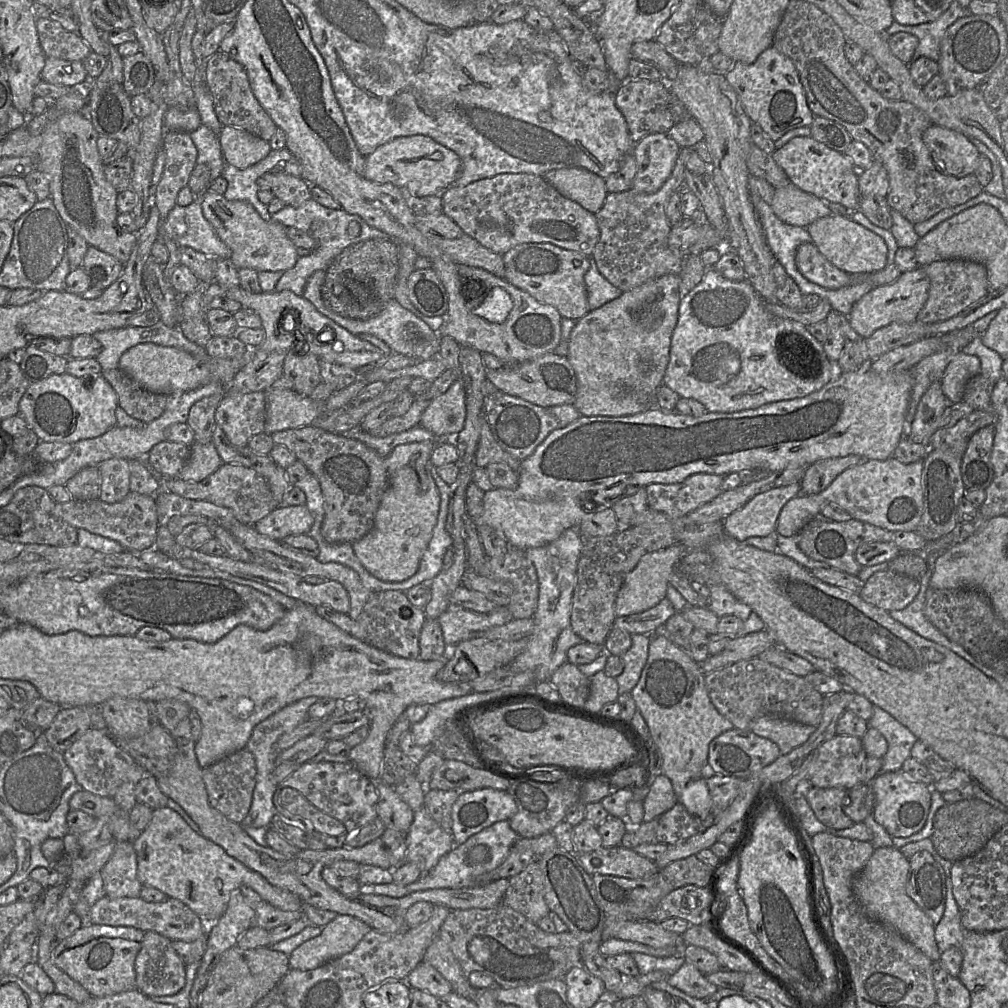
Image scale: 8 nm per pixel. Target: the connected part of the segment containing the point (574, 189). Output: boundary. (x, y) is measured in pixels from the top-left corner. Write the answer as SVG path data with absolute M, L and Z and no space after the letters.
M584 168L551 170L542 177L562 196L593 214L602 208L608 195L605 179Z

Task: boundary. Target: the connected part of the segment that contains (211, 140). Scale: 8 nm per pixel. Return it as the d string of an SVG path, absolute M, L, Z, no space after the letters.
M201 124L189 135L197 149L197 164L205 164L209 167L211 181L221 176L224 160L219 134Z

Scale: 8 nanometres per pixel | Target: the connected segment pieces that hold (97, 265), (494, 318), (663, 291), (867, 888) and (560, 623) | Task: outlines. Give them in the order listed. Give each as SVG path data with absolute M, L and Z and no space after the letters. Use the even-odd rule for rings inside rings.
M89 246L82 267L90 278L91 287L107 289L123 273L124 265L113 256Z
M483 285L473 294L470 301L480 297L482 302L473 309L473 313L488 322L504 322L513 308L513 301L510 295L499 287L493 287L488 290Z
M666 274L657 279L648 281L630 291L623 292L618 298L604 304L602 307L589 311L576 321L569 337L567 359L571 364L577 383L575 407L584 416L627 416L646 411L655 406L655 394L663 384L663 376L669 362L671 336L678 320L680 300L683 297L680 289L680 277L676 274Z
M875 848L864 868L853 878L852 890L869 918L898 932L931 961L938 961L941 953L935 941L935 925L906 892L909 866L909 859L898 848Z
M578 528L566 529L556 540L535 548L529 548L525 551L527 558L535 566L538 582L539 597L538 606L533 615L534 629L529 635L528 646L519 654L510 664L504 666L513 672L535 671L538 682L549 680L551 674L561 665L568 662L567 651L576 644L584 642L571 628L571 608L574 589L577 583L577 566L581 550L584 544L584 538L581 536ZM562 580L567 580L568 585L563 589L560 587Z

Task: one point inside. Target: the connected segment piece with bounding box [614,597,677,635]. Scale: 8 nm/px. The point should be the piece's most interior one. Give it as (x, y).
(648, 622)

